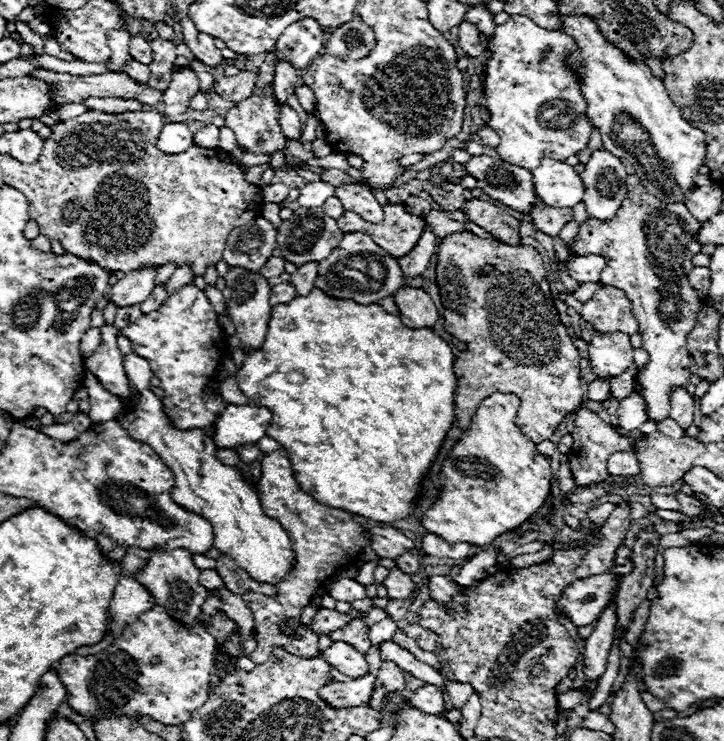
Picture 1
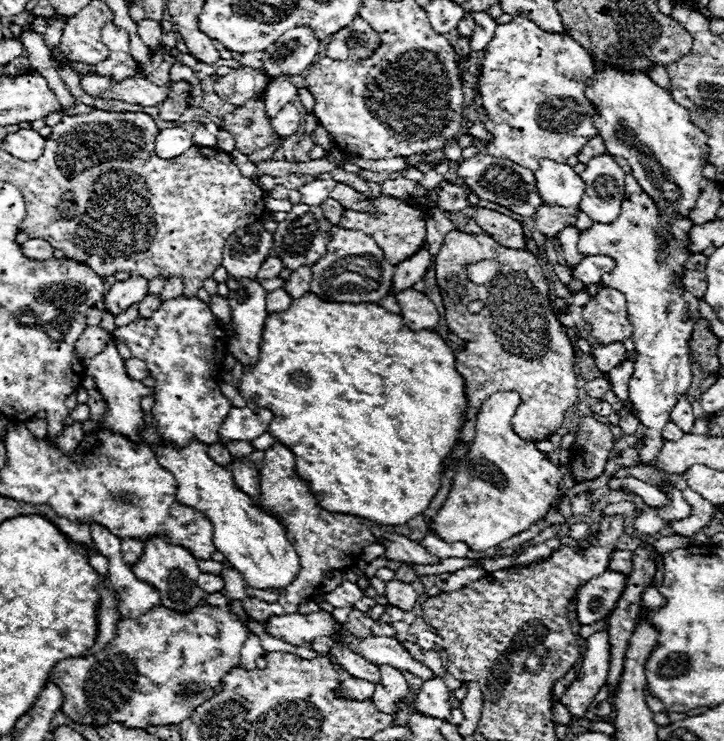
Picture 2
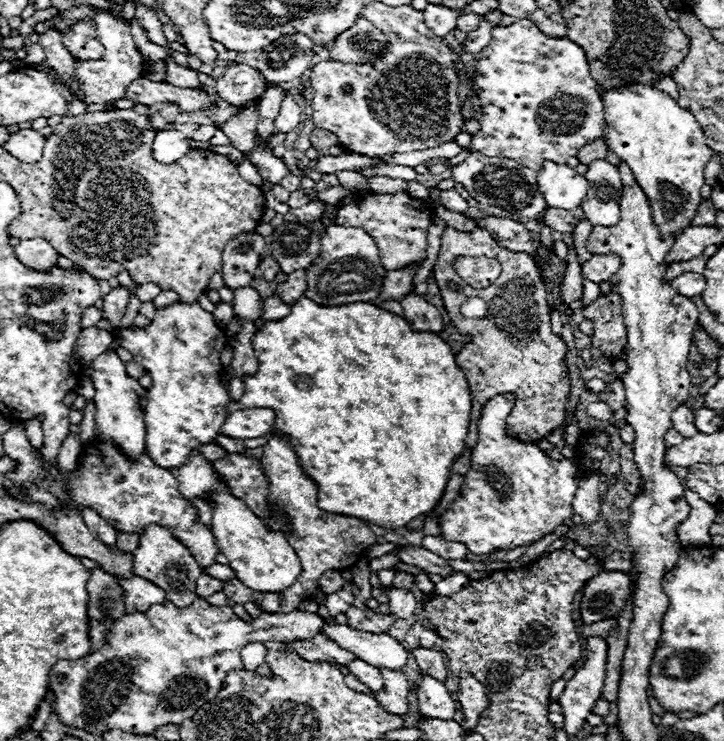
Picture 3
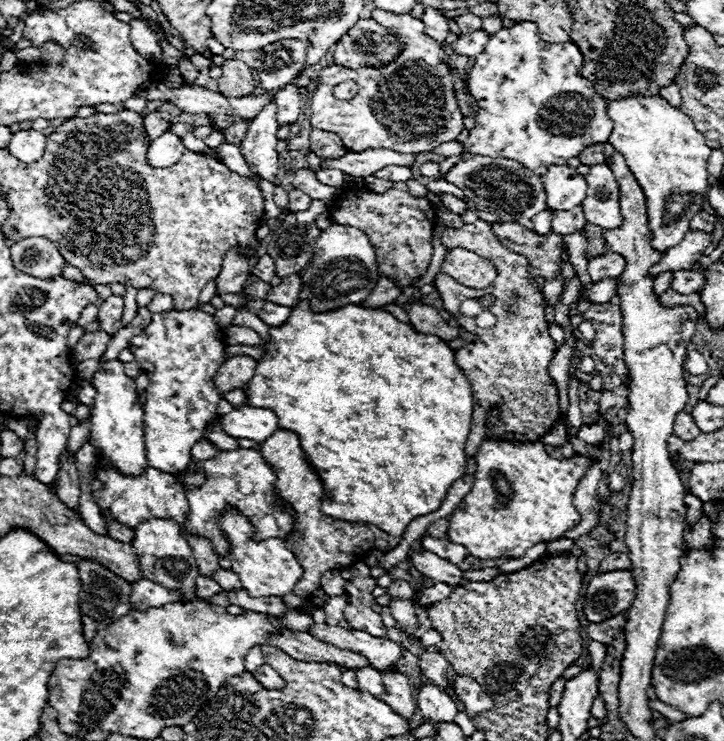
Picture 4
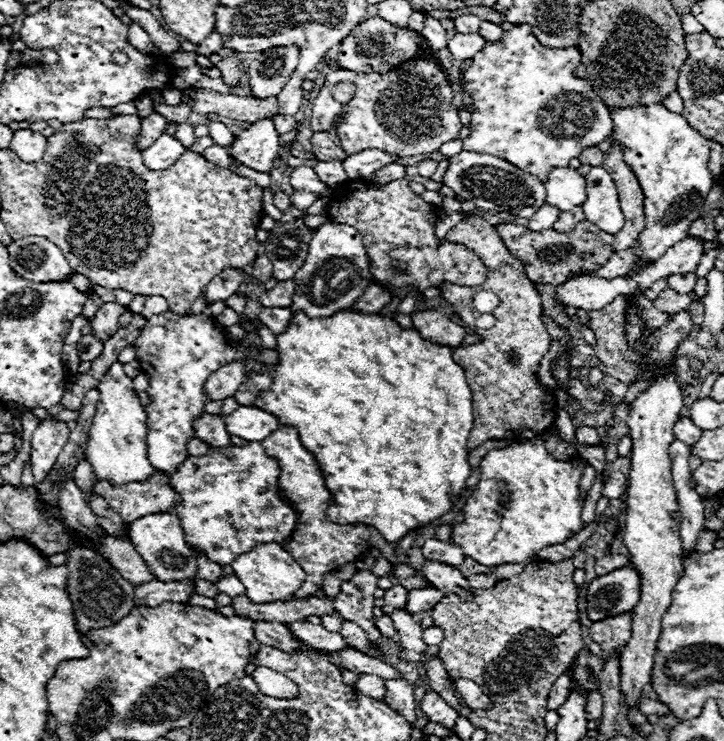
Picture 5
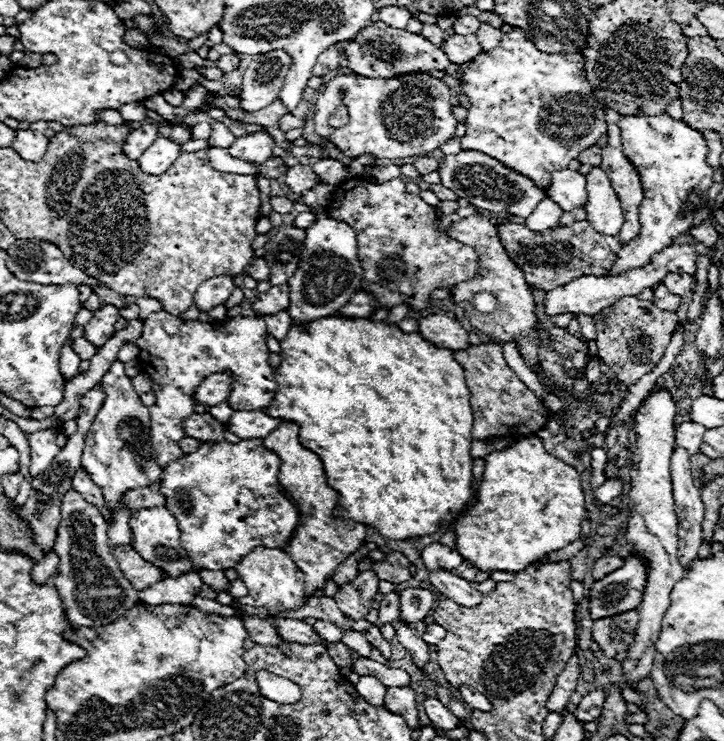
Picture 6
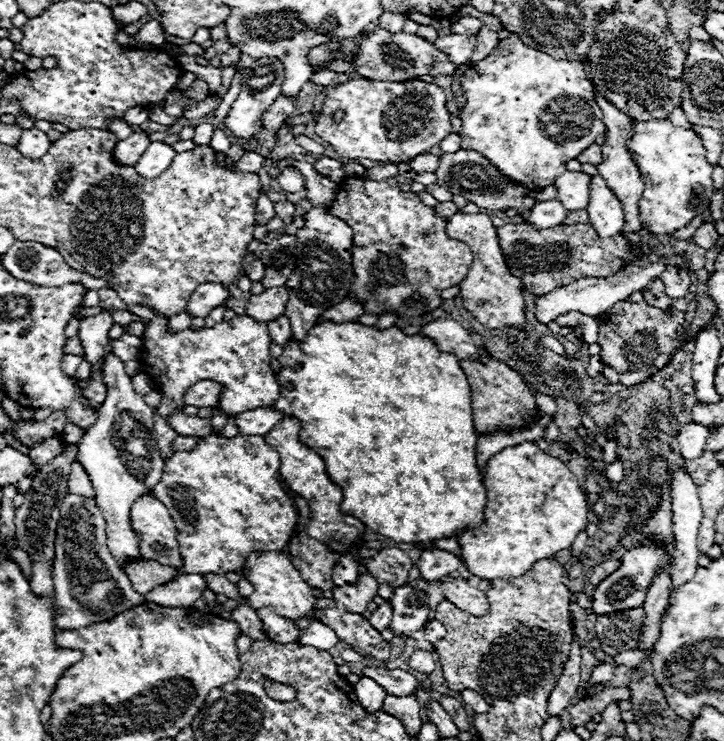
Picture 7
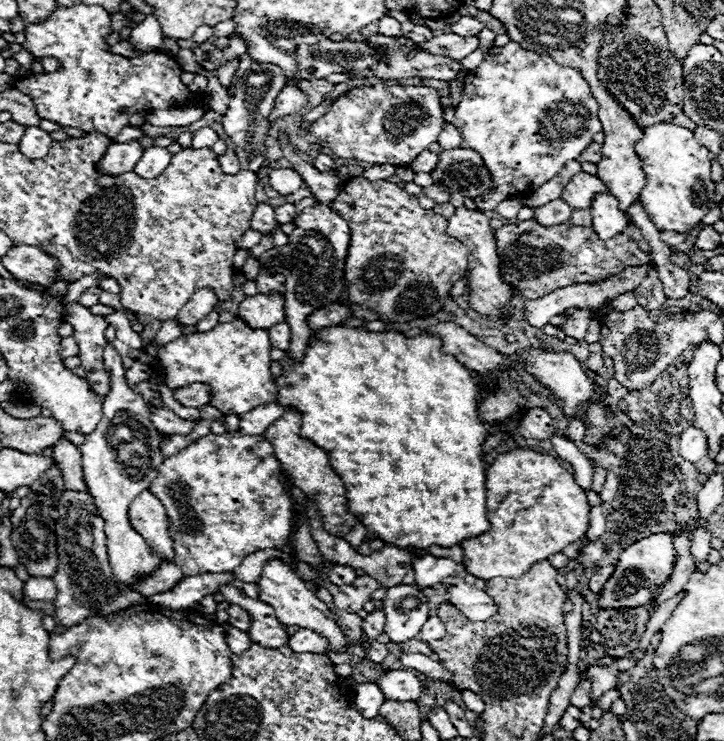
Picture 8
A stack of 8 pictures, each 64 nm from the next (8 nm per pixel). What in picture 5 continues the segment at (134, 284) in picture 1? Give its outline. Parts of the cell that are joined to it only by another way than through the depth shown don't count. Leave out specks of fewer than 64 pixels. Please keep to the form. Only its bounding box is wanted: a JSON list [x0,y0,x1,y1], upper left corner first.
[90,302,126,340]

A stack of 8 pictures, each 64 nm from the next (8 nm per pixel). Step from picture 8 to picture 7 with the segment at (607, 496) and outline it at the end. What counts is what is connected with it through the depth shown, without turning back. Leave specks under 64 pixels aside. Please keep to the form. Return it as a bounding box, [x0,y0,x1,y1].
[606,460,624,488]

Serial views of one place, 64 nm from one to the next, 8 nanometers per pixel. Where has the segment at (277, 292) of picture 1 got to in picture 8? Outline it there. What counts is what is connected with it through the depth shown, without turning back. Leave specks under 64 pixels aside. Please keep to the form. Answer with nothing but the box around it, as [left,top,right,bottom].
[268,322,290,350]

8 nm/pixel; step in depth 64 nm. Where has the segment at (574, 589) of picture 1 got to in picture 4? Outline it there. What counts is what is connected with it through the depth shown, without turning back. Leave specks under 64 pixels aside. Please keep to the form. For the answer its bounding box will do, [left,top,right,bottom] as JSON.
[584,570,636,622]

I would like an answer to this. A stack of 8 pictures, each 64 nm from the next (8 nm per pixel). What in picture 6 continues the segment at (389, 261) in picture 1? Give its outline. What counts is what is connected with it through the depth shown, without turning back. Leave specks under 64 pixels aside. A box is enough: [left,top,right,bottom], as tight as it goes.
[286,214,362,326]

